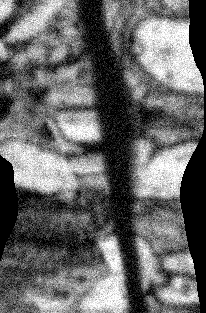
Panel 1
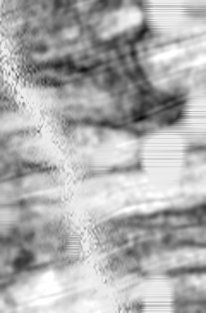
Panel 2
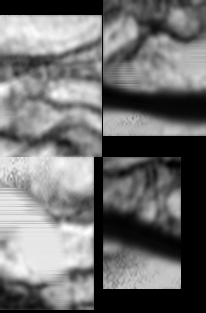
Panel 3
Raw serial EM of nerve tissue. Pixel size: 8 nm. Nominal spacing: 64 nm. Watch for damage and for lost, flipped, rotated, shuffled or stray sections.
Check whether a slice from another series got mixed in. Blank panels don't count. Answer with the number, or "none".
none

